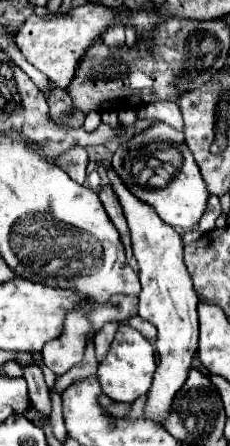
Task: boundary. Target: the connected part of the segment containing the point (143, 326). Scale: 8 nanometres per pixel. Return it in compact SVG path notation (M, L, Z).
M135 315L135 319L129 319L127 323L129 323L131 327L135 327L139 333L143 333L149 341L151 341L151 339L155 339L155 327L153 327L149 321L139 319L139 315Z

